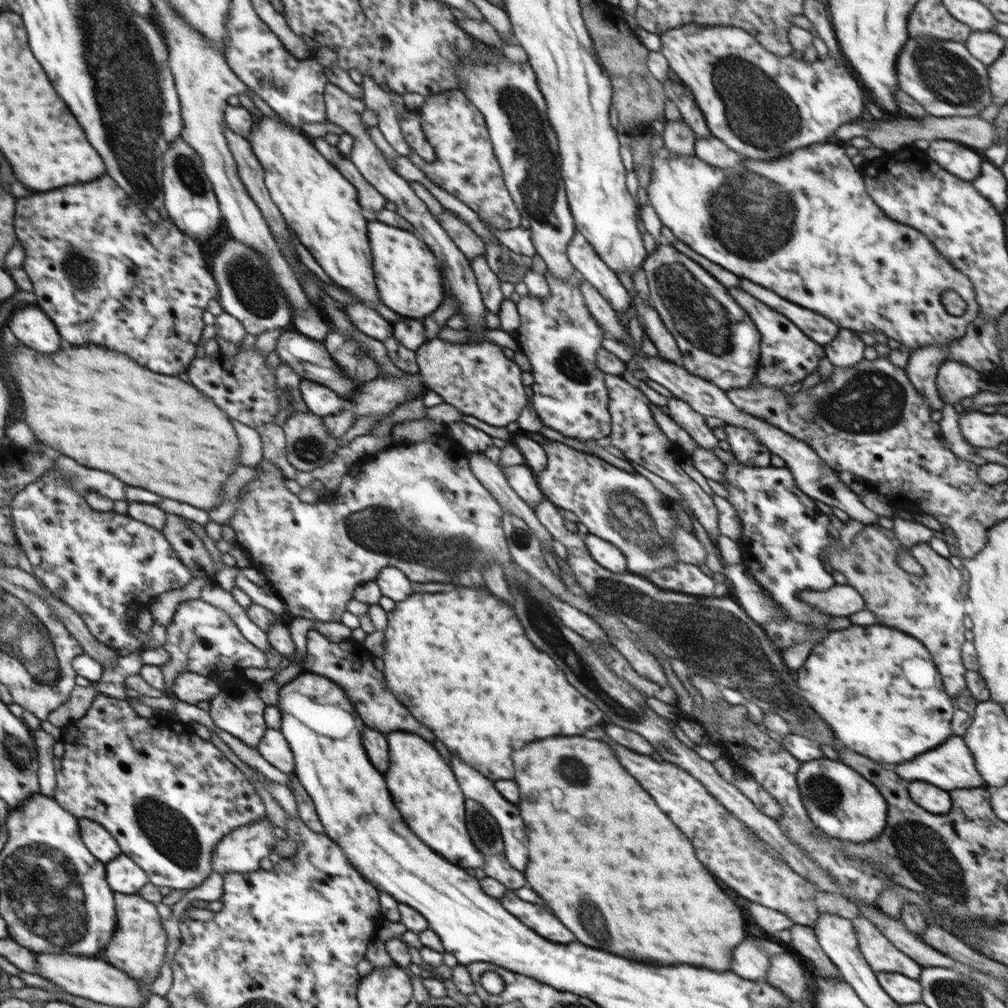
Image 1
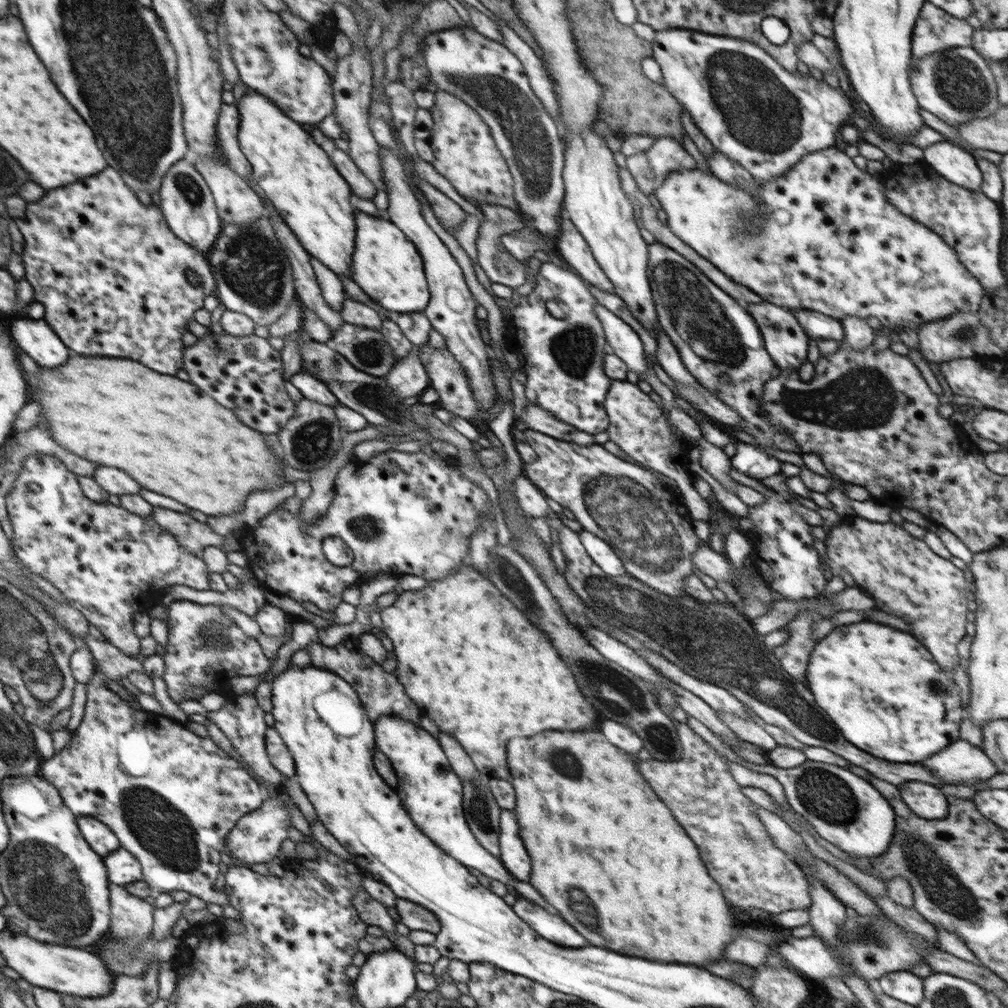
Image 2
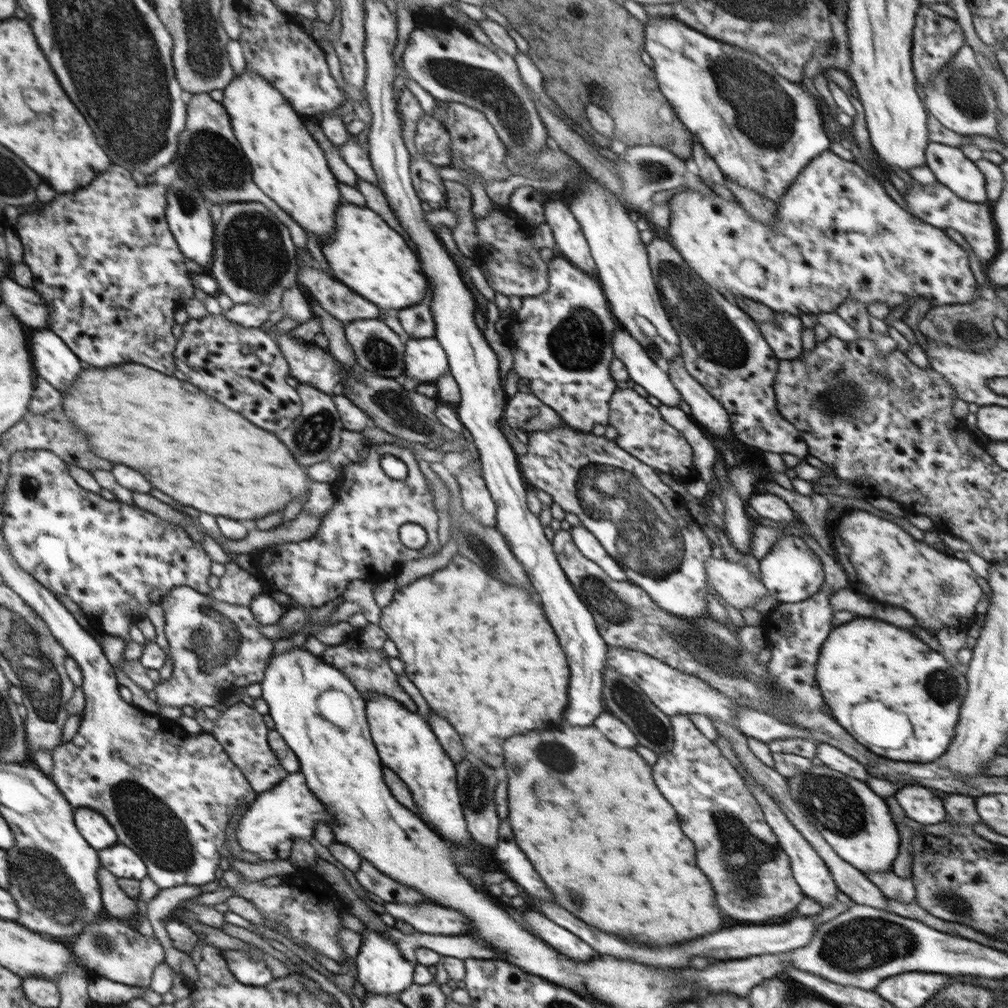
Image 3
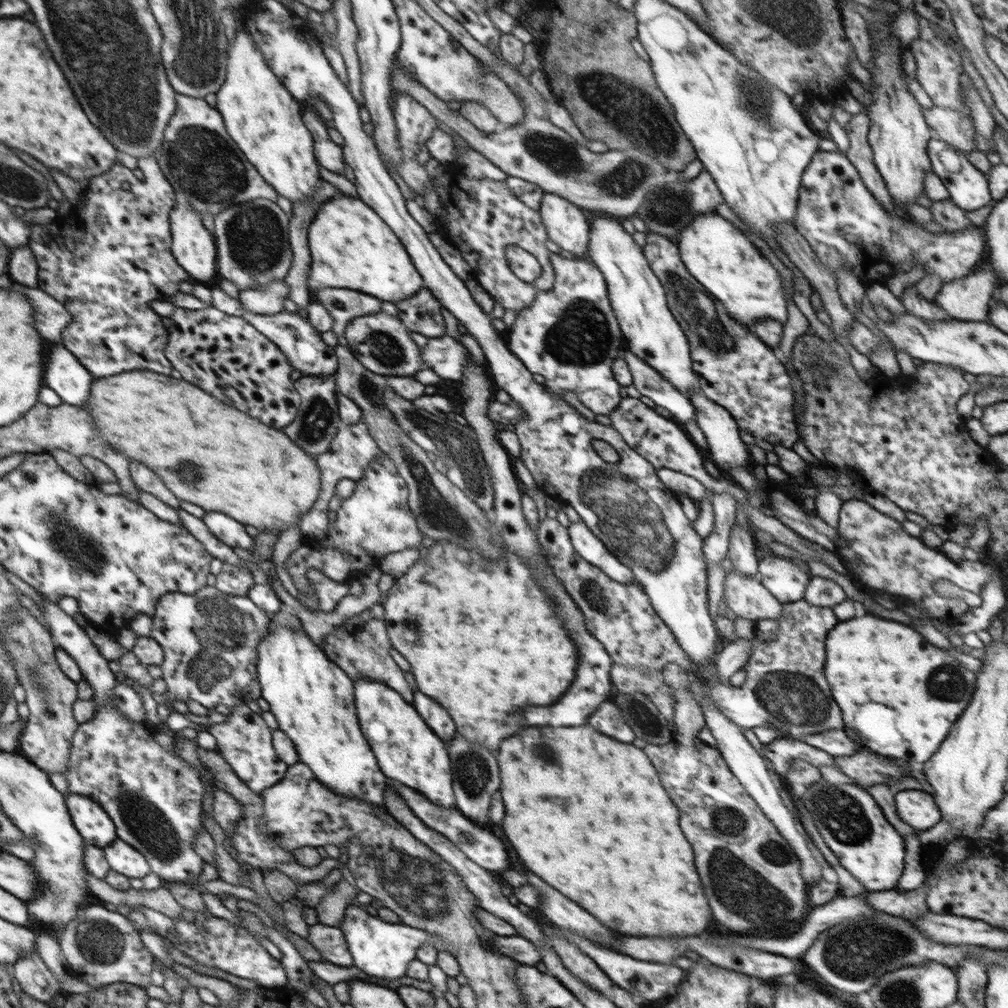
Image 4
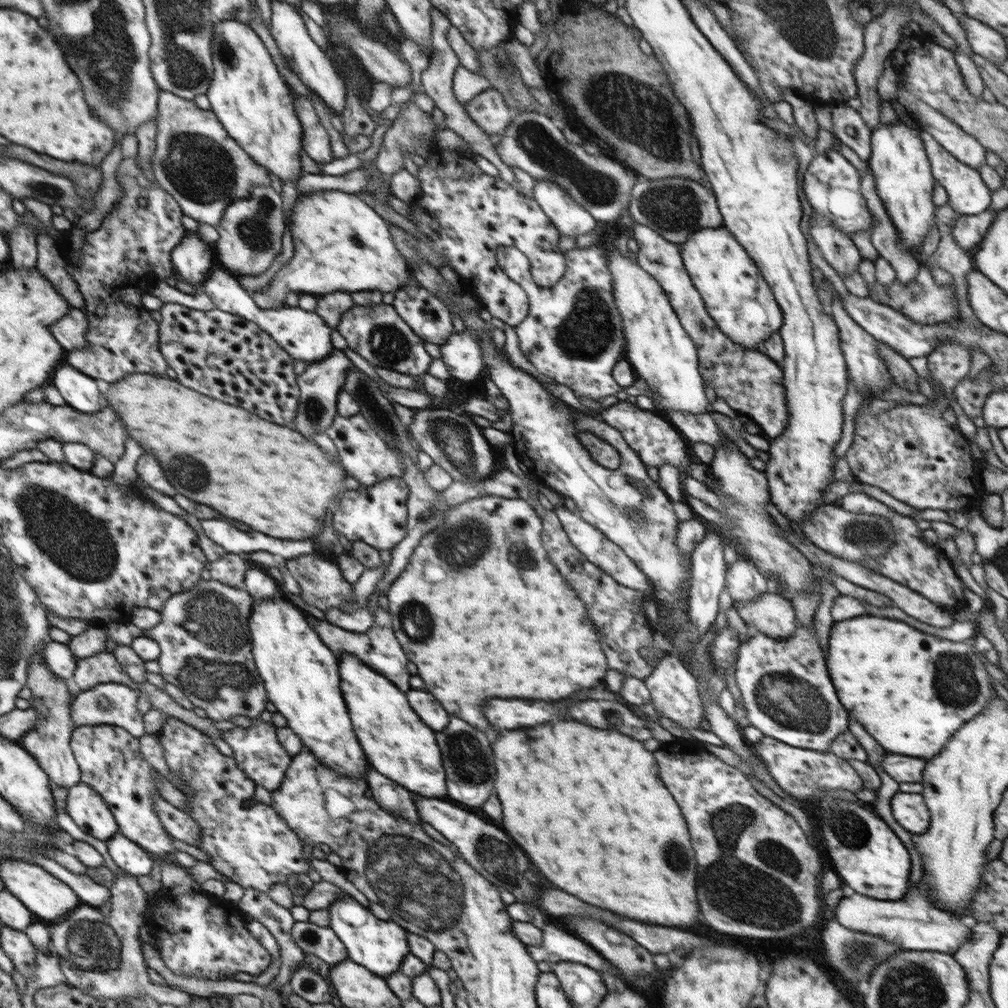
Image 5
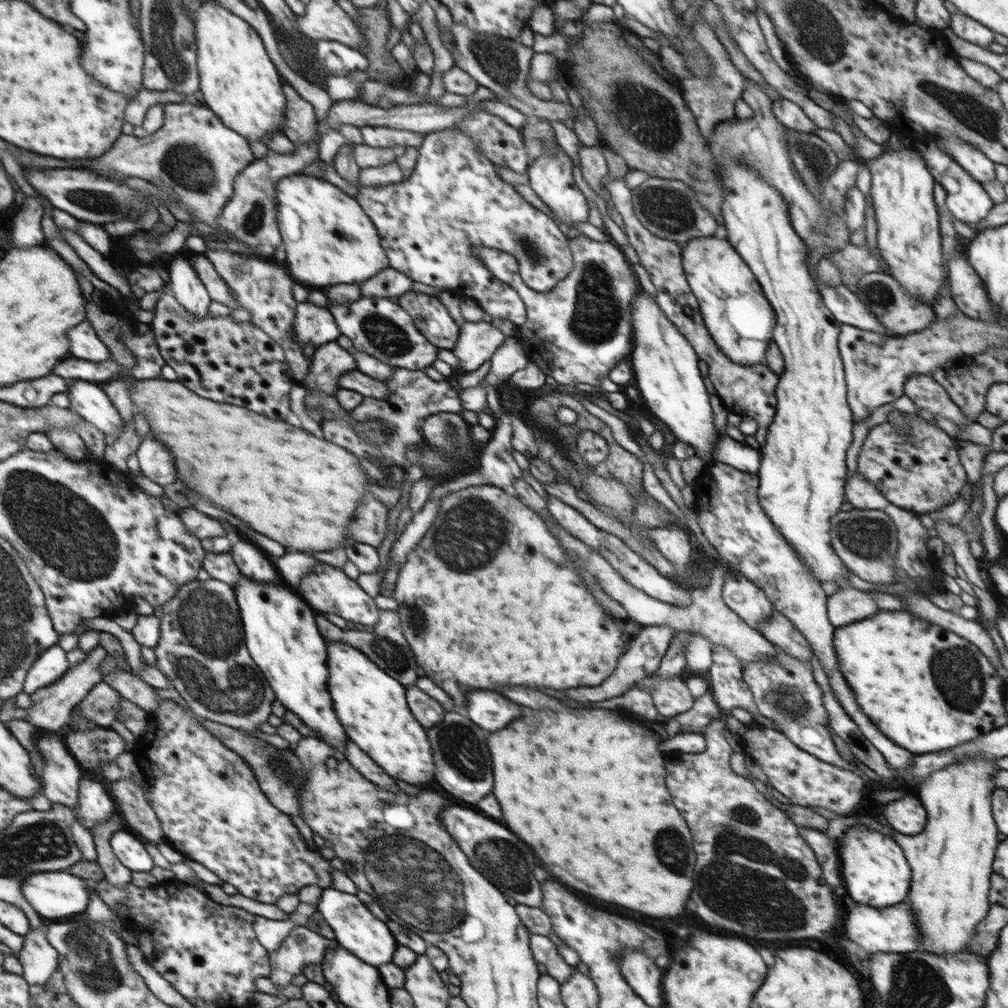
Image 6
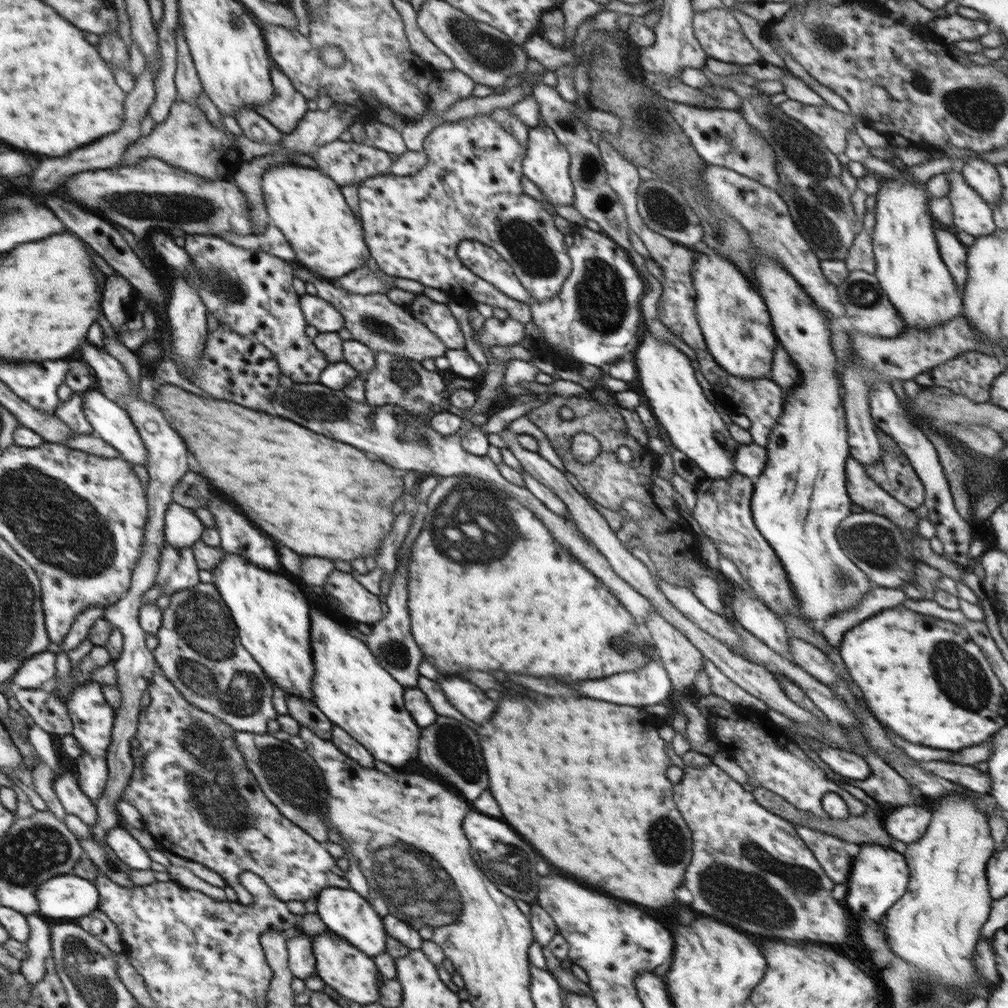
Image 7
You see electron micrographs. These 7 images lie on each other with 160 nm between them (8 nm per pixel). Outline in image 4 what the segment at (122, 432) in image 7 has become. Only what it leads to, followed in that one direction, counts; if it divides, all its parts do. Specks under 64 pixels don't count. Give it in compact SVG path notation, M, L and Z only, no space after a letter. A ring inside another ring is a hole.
M62 343L50 344L45 354L46 370L44 378L64 403L82 406L84 400L90 398L92 374L76 360L76 356L64 348Z

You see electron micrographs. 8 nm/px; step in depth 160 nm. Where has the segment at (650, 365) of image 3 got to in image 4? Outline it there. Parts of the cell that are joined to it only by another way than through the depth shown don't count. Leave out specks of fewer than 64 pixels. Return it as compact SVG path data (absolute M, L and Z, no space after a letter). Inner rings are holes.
M624 348L621 356L627 362L633 376L633 385L643 395L643 399L651 405L655 404L669 410L672 420L684 426L689 420L695 419L695 408L691 400L682 394L668 379L657 370L638 358L628 348Z

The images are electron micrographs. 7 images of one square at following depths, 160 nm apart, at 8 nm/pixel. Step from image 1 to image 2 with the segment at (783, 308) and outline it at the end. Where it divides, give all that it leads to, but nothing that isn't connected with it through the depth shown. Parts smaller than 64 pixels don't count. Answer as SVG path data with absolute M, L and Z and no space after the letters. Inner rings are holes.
M786 308L793 314L810 339L814 340L836 340L840 342L844 338L841 321L831 316L822 314L815 310L792 310Z

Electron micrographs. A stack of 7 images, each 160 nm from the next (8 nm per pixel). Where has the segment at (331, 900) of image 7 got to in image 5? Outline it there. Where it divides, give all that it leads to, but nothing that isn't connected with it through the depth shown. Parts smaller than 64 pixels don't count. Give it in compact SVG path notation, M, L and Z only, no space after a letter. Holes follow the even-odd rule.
M343 894L329 906L330 923L328 927L334 930L338 939L346 948L348 959L378 976L386 977L400 969L402 961L410 955L407 931L393 921L379 920L371 913L369 908L364 907L348 894Z

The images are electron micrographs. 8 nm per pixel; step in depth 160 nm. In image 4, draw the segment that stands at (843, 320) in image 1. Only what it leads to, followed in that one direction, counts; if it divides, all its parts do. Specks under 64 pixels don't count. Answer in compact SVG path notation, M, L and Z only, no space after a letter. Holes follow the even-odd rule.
M822 151L816 152L811 158L811 163L802 174L802 182L799 190L796 216L794 219L795 229L805 238L812 251L819 261L836 278L837 270L849 270L855 274L863 284L869 282L880 282L886 284L886 281L898 273L910 271L916 262L924 265L925 274L935 274L944 282L952 282L968 276L969 273L979 268L982 252L984 252L984 243L986 240L984 226L977 226L972 230L958 230L931 233L912 218L906 217L902 212L889 213L884 205L876 200L876 197L866 188L856 167L848 160L845 152ZM717 212L697 214L675 242L688 272L726 306L734 321L748 328L760 319L785 322L787 294L778 270L733 223ZM874 262L886 266L882 274L886 276L870 276L866 273L867 267Z

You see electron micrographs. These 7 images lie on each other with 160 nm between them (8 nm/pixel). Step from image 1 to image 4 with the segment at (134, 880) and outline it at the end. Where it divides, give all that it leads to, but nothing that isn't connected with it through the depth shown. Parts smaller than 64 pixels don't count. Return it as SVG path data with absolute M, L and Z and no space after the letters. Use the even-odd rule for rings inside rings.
M117 838L111 845L103 848L110 868L128 878L141 878L150 872L146 856L131 843Z

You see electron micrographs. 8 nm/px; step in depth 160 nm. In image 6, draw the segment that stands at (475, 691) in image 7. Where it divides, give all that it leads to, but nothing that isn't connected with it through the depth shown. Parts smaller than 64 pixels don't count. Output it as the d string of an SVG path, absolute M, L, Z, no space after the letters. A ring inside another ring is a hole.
M476 690L468 694L468 716L484 730L496 732L500 728L506 728L520 714L522 706L516 706L516 702L504 698L498 692Z

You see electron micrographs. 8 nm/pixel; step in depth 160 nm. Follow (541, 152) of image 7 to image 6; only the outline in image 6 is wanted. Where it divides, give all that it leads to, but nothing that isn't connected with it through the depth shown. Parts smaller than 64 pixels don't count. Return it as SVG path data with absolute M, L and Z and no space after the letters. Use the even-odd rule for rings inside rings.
M558 143L555 146L555 154L541 156L534 162L530 162L527 168L529 185L534 192L561 220L559 222L566 222L569 226L571 222L588 222L591 205L582 194L582 191L575 185L574 177L572 177L572 168L574 168L572 159L568 157Z

